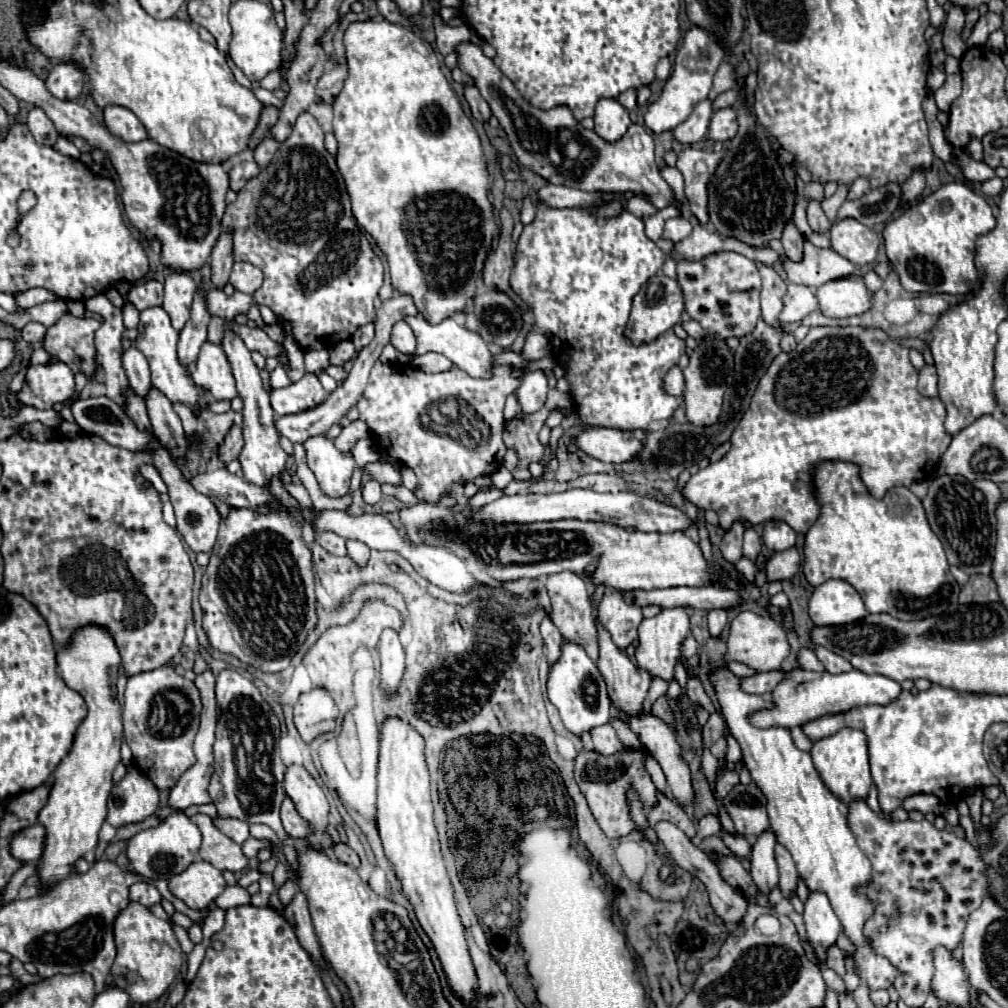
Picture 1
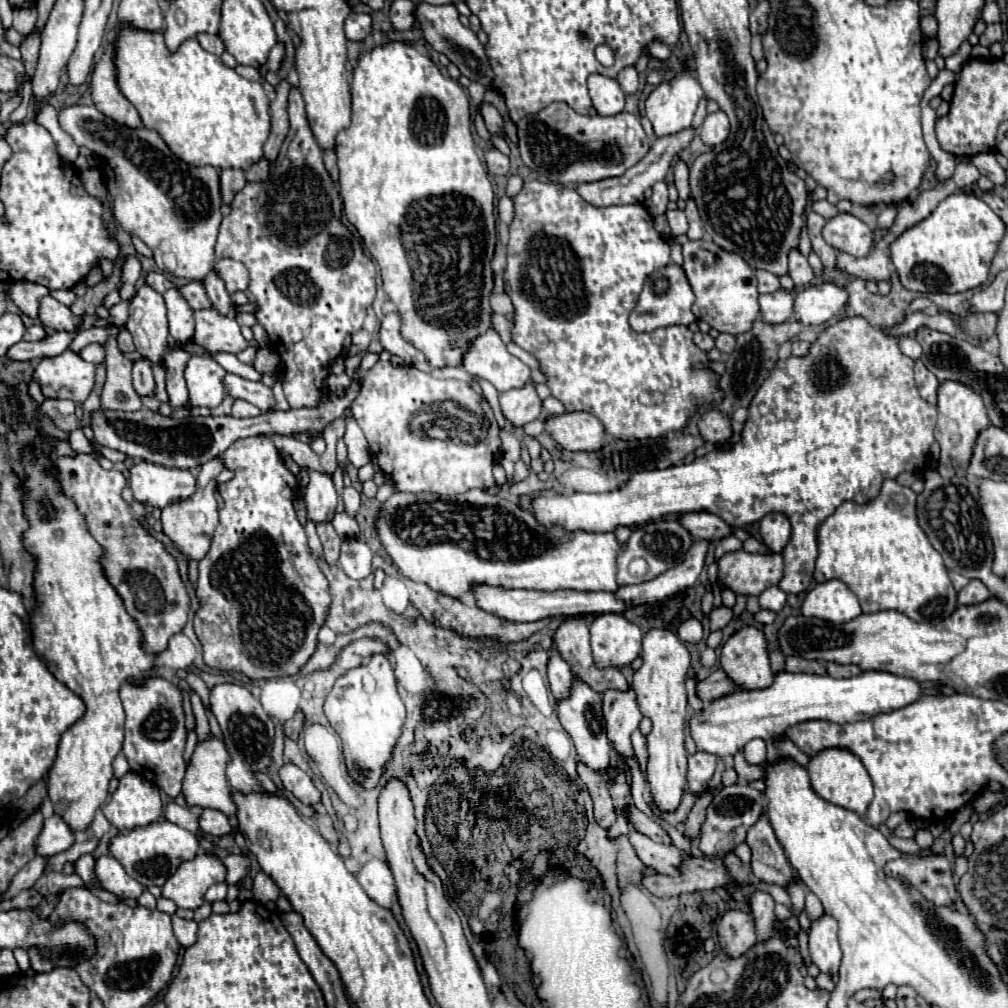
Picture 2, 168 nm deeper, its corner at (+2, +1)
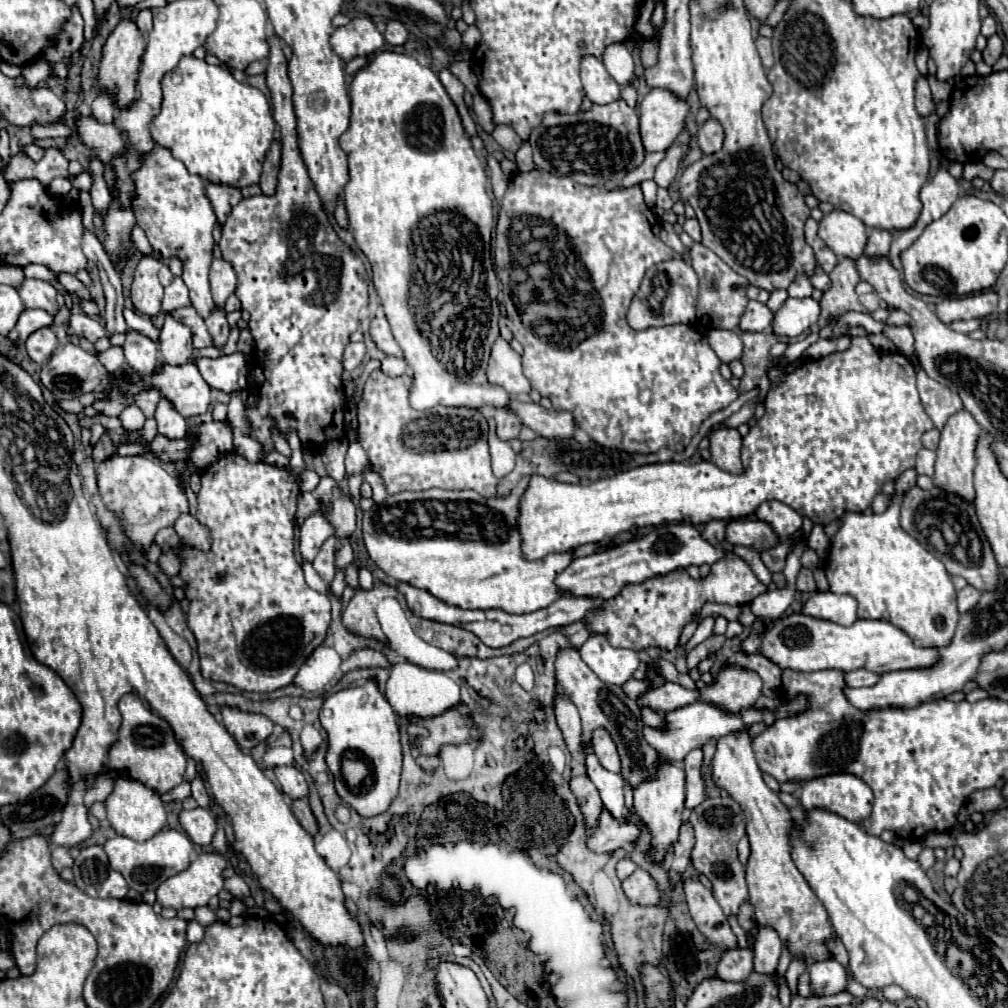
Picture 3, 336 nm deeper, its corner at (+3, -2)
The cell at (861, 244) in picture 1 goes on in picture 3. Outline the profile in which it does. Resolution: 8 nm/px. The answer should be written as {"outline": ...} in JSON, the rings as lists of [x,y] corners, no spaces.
{"outline":[[[846,211],[824,215],[818,227],[818,237],[836,255],[858,259],[864,253],[864,223]]]}

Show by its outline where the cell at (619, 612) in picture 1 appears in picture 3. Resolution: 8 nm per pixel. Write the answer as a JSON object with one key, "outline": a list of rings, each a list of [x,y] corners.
{"outline":[[[602,633],[590,635],[580,647],[584,663],[604,681],[612,685],[626,683],[640,667],[640,653],[636,649],[618,649],[608,643]]]}

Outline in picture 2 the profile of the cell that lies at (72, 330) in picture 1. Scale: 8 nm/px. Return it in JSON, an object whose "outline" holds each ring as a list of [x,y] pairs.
{"outline":[[[49,294],[39,300],[39,320],[51,330],[77,330],[81,324],[79,316],[71,314],[71,310],[65,304],[57,302]]]}

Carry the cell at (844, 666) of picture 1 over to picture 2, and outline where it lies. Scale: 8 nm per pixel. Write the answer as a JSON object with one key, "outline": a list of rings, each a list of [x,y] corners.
{"outline":[[[827,662],[827,674],[833,676],[833,678],[851,678],[851,676],[859,676],[861,670],[853,664],[849,666],[841,666],[841,664],[833,664],[833,662]]]}

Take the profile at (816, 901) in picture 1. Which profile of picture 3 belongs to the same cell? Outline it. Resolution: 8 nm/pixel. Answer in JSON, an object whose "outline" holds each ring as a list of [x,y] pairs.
{"outline":[[[834,957],[816,961],[808,967],[810,987],[816,995],[834,995],[846,989],[846,969]]]}

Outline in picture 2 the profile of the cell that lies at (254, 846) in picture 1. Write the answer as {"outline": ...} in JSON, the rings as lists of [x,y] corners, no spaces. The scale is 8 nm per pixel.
{"outline":[[[231,854],[223,862],[227,866],[227,880],[225,880],[227,884],[237,884],[249,872],[249,860],[241,854]]]}

